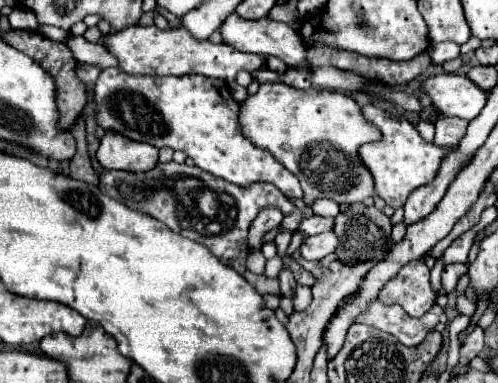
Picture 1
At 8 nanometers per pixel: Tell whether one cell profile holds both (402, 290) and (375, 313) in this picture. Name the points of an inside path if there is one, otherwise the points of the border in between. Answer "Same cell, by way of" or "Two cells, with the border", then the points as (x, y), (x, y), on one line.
Two cells, with the border (378, 298), (380, 299), (381, 303), (387, 305), (400, 305), (410, 316), (413, 317), (423, 316), (436, 303)

